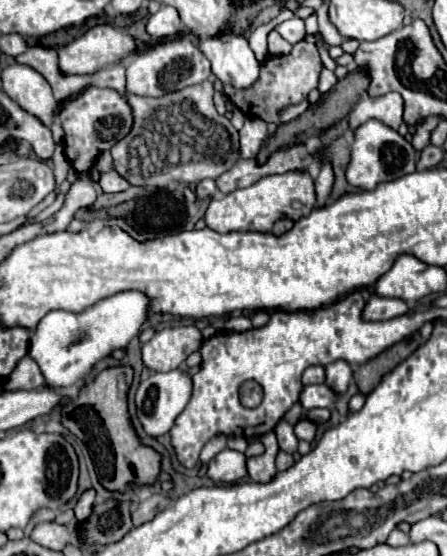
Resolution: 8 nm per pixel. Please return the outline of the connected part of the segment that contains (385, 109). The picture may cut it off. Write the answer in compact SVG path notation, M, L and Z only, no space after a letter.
M391 92L385 96L377 96L377 98L365 98L361 100L347 118L349 130L355 132L363 122L367 120L381 120L385 126L397 130L403 124L403 98L399 98L399 94Z

